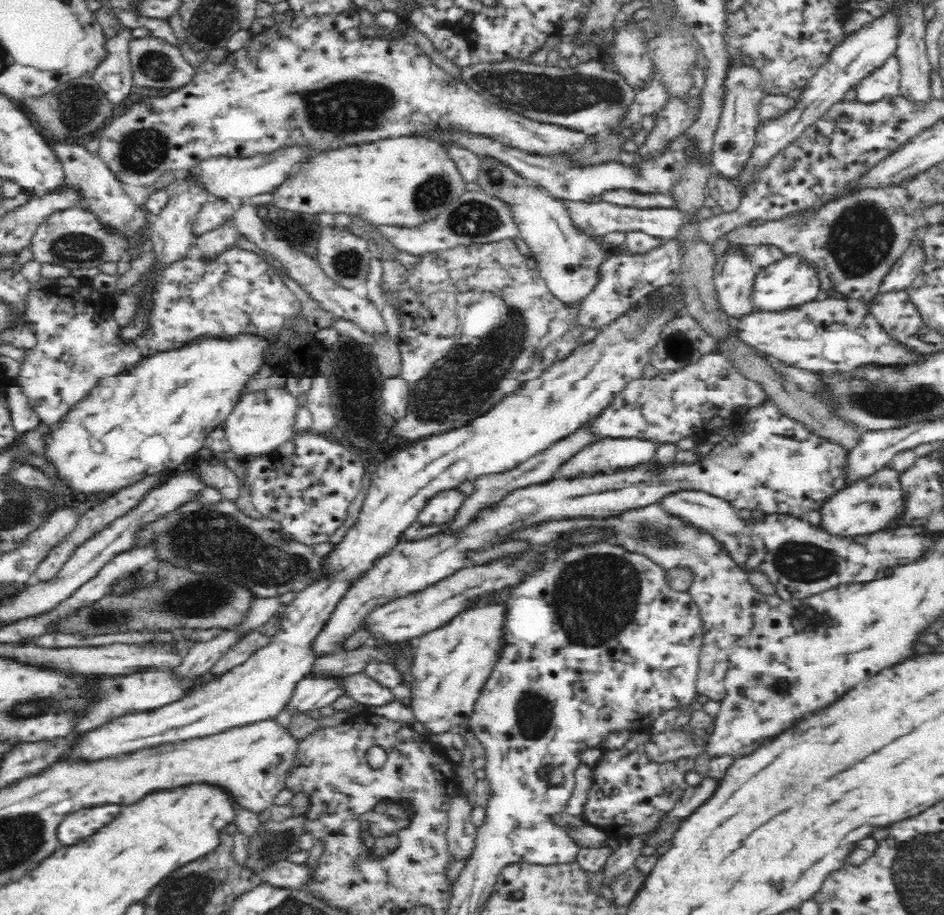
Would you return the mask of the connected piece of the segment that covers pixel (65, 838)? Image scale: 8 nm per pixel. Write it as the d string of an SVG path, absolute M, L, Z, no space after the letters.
M94 806L70 813L56 830L56 839L63 846L79 844L82 838L98 832L102 826L112 822L120 812L120 806Z

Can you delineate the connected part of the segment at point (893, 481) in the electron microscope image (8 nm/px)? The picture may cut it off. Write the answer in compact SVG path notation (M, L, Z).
M889 466L878 470L842 490L836 491L820 508L823 527L832 534L868 534L890 528L888 524L903 521L907 500L900 480L901 472Z

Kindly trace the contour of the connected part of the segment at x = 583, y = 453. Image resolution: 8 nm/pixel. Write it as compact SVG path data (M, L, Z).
M603 438L582 446L578 452L574 452L568 460L560 462L551 480L572 480L582 476L590 476L596 473L610 473L617 469L641 464L655 456L656 445L650 441L640 439L611 439Z

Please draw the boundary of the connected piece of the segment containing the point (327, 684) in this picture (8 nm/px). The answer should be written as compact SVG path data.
M306 677L297 682L284 708L288 710L289 716L292 714L315 715L320 708L330 706L341 695L342 691L338 689L336 679Z

